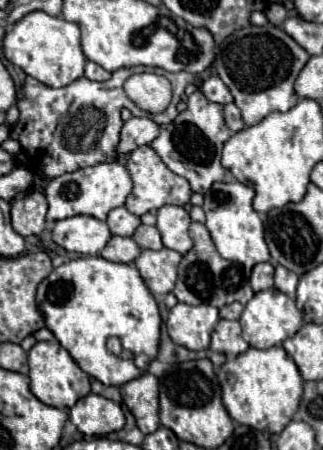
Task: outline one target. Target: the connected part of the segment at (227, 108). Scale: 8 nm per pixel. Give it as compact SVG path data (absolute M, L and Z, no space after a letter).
M230 103L230 105L224 105L224 119L226 119L226 125L232 129L232 131L240 131L244 129L244 121L240 117L240 109Z

